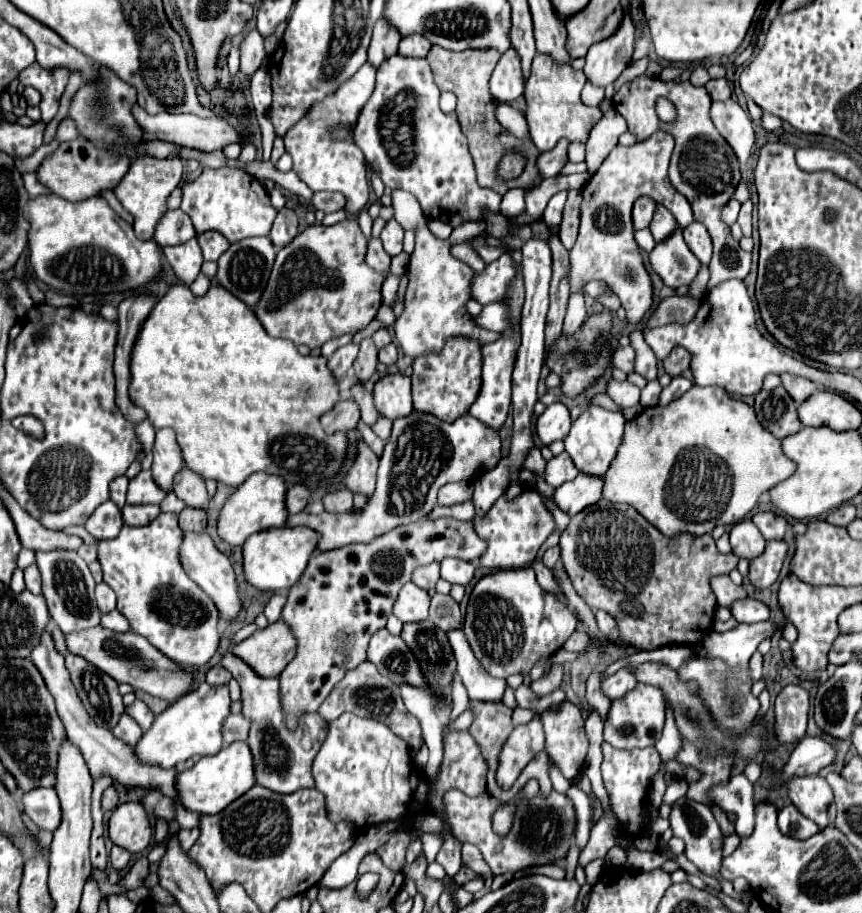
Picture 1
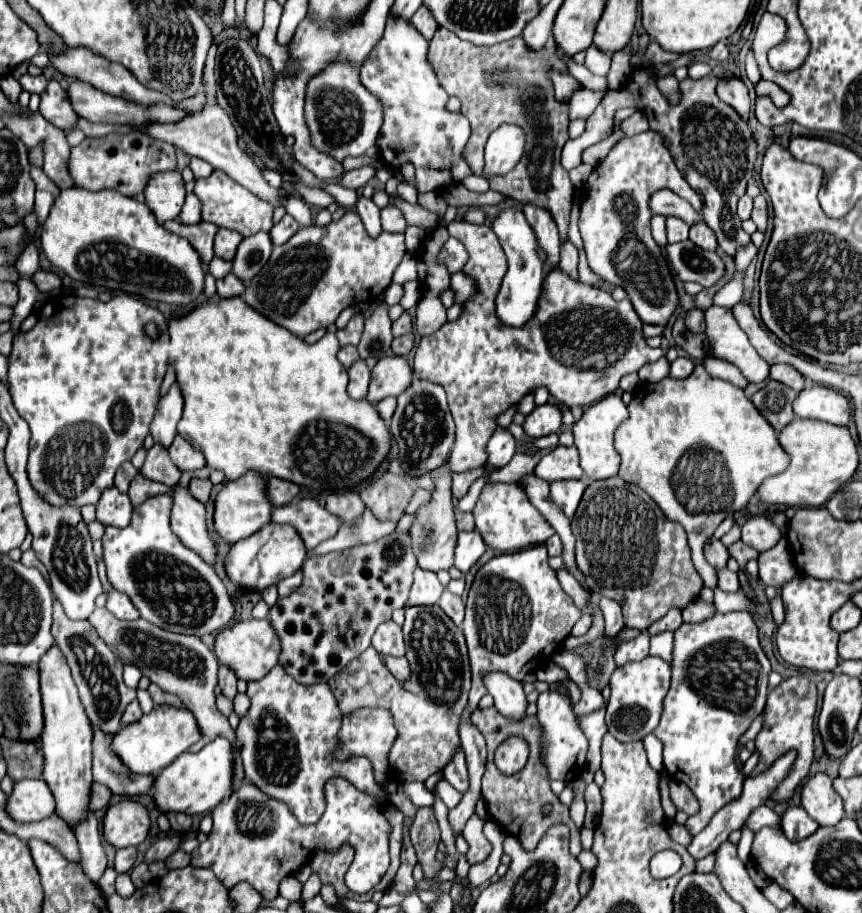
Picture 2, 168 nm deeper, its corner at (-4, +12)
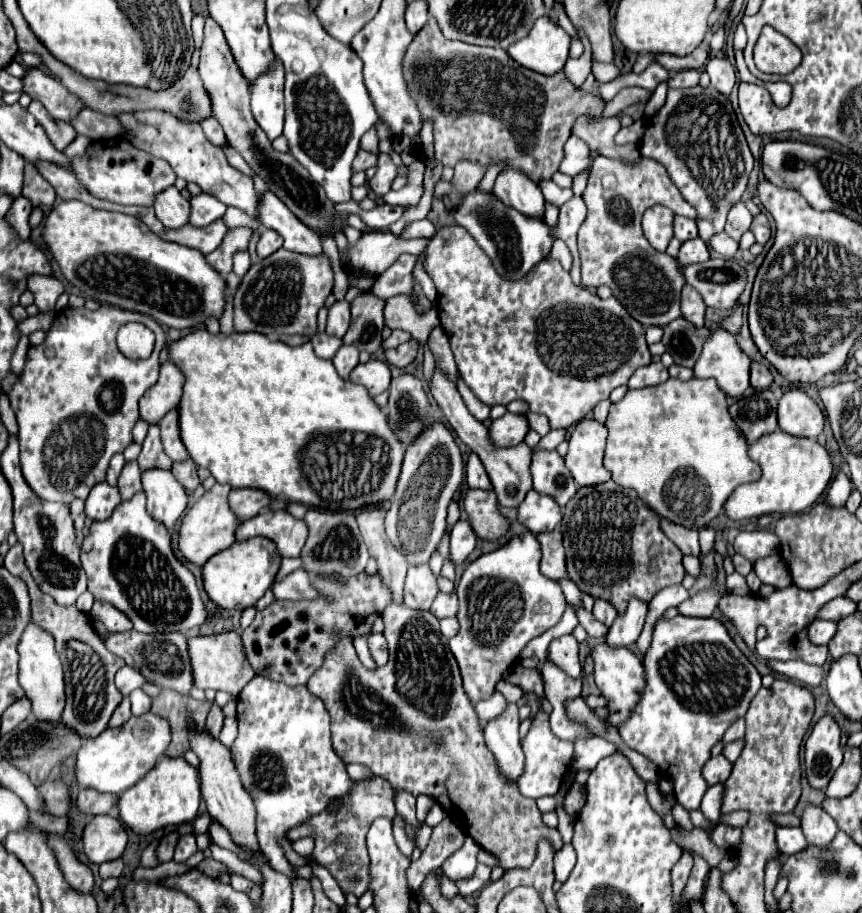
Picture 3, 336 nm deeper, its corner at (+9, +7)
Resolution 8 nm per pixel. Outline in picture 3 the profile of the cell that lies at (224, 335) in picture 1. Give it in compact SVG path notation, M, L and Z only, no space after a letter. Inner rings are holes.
M194 330L190 334L186 334L184 338L172 342L168 346L168 354L170 354L170 362L174 362L180 372L184 374L186 382L184 382L184 394L180 398L178 404L178 424L180 424L180 438L190 454L190 458L196 462L196 466L208 468L212 472L212 476L216 478L216 482L220 484L232 484L232 488L262 488L266 490L270 496L278 496L284 494L290 502L300 502L300 504L310 504L316 508L324 508L324 510L356 510L360 506L372 504L372 502L384 502L390 500L396 488L396 480L400 474L400 466L402 466L402 458L404 458L405 448L400 446L400 442L396 440L396 436L392 434L392 430L388 428L388 420L384 416L384 412L374 404L374 400L368 396L368 392L352 382L344 382L338 378L334 364L330 360L322 360L314 354L314 348L310 342L306 342L304 346L292 348L280 340L268 340L266 336L260 336L258 332L232 332L232 334L210 334L206 330ZM376 438L382 438L388 444L388 456L392 456L392 460L388 460L388 472L384 472L384 480L380 480L380 488L376 488L376 492L368 492L368 496L358 494L356 490L356 482L360 476L360 468L362 466L362 454L366 454L366 450L372 446L370 442L376 442Z

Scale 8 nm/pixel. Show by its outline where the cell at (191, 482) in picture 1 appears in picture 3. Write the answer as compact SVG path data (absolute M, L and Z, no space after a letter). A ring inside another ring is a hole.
M170 410L164 420L160 420L160 436L162 436L162 446L164 452L172 462L184 462L188 460L188 452L184 444L180 442L180 432L178 432L178 412Z

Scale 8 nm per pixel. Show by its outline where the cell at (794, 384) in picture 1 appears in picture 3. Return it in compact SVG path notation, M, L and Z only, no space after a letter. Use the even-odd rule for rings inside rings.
M752 362L750 366L750 386L756 391L768 389L774 384L774 376L770 374L770 370L760 364L760 362Z

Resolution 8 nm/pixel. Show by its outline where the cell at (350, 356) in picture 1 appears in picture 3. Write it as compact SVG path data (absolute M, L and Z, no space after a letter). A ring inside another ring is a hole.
M346 300L336 302L328 310L328 326L326 326L326 332L330 336L342 338L344 332L348 330L348 326L350 326L350 302L346 302Z

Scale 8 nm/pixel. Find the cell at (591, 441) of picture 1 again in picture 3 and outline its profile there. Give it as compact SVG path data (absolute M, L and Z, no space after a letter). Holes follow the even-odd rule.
M584 418L572 428L564 462L578 486L596 486L610 480L610 472L602 464L606 434L606 426L594 418Z

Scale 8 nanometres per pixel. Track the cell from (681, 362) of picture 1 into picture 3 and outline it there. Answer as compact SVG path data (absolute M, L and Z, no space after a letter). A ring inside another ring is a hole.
M688 284L682 288L682 304L680 304L680 310L682 310L682 318L692 322L696 328L704 326L704 302L700 298L700 294L690 288Z

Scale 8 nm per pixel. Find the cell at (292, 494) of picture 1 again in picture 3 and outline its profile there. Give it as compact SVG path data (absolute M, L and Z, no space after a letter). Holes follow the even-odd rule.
M238 488L238 490L230 492L228 502L240 520L248 520L248 518L256 516L258 512L262 512L266 506L270 506L270 496L264 490Z

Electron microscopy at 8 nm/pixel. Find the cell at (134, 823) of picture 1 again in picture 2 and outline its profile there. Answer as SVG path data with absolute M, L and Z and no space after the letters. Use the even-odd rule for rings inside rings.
M123 799L111 805L103 819L103 839L115 849L139 845L149 833L147 809L135 801Z

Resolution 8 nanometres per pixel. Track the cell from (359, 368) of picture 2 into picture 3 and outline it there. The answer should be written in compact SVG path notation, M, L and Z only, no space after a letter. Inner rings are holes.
M342 346L332 362L334 362L338 376L342 380L348 380L352 368L356 368L356 364L358 364L358 350L354 346Z

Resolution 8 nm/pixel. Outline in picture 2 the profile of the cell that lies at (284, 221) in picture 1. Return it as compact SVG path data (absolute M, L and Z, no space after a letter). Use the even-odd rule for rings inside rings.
M285 215L285 217L269 231L269 235L271 235L273 245L283 245L283 243L285 243L293 233L297 233L297 231L299 231L297 221L291 219L289 215Z

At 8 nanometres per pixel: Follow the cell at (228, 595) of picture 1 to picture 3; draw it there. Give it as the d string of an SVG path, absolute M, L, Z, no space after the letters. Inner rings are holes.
M168 470L144 472L142 484L148 498L148 514L168 530L174 530L188 506L186 490L176 484L176 478Z

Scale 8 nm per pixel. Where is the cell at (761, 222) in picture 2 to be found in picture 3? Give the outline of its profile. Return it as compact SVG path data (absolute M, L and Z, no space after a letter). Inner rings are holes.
M762 212L758 216L754 216L750 232L756 236L756 242L760 242L760 244L768 242L768 238L770 238L770 224L768 224L768 218Z

